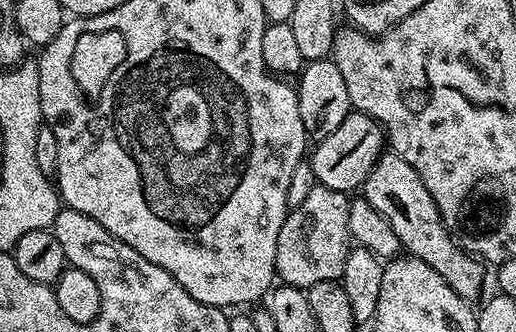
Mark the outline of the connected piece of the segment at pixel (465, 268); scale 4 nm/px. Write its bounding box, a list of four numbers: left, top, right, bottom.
[363,151,485,303]

